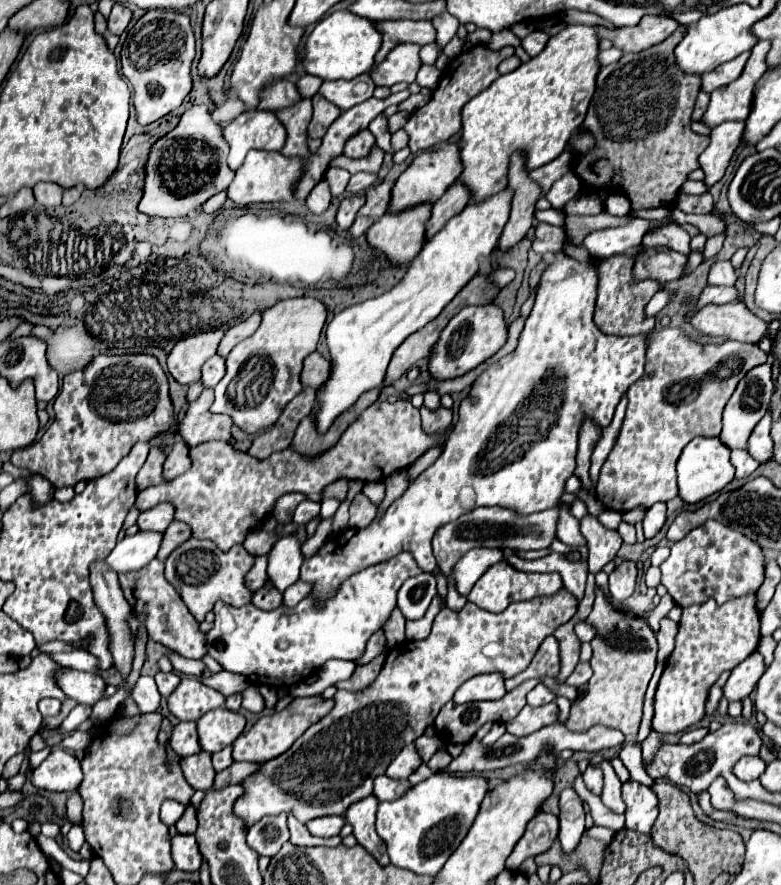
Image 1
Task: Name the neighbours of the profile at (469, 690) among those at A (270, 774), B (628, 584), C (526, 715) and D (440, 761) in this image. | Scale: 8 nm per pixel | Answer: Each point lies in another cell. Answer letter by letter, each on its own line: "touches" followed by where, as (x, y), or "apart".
A: touches (477, 675)
B: apart
C: apart
D: apart

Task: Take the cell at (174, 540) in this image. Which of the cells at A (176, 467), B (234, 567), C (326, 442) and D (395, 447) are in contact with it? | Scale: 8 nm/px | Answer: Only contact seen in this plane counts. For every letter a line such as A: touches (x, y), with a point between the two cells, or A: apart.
A: apart
B: touches (177, 547)
C: apart
D: touches (186, 525)

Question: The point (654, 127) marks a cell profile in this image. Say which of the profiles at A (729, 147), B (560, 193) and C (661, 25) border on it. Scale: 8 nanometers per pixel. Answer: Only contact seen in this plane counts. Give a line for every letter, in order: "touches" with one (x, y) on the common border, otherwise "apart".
A: touches (702, 152)
B: touches (578, 178)
C: touches (654, 44)

